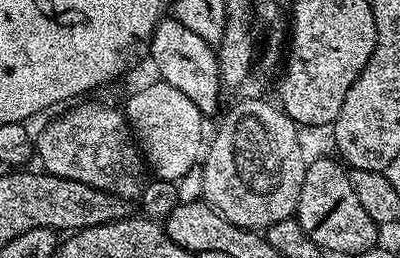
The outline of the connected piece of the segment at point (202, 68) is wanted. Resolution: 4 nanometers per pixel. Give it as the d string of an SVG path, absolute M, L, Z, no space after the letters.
M163 19L158 22L156 31L150 40L149 60L154 60L154 69L163 82L171 84L183 95L195 103L203 115L214 113L218 109L218 100L224 96L218 54L215 46L209 41L200 39L196 31L188 31L184 23L176 19Z

